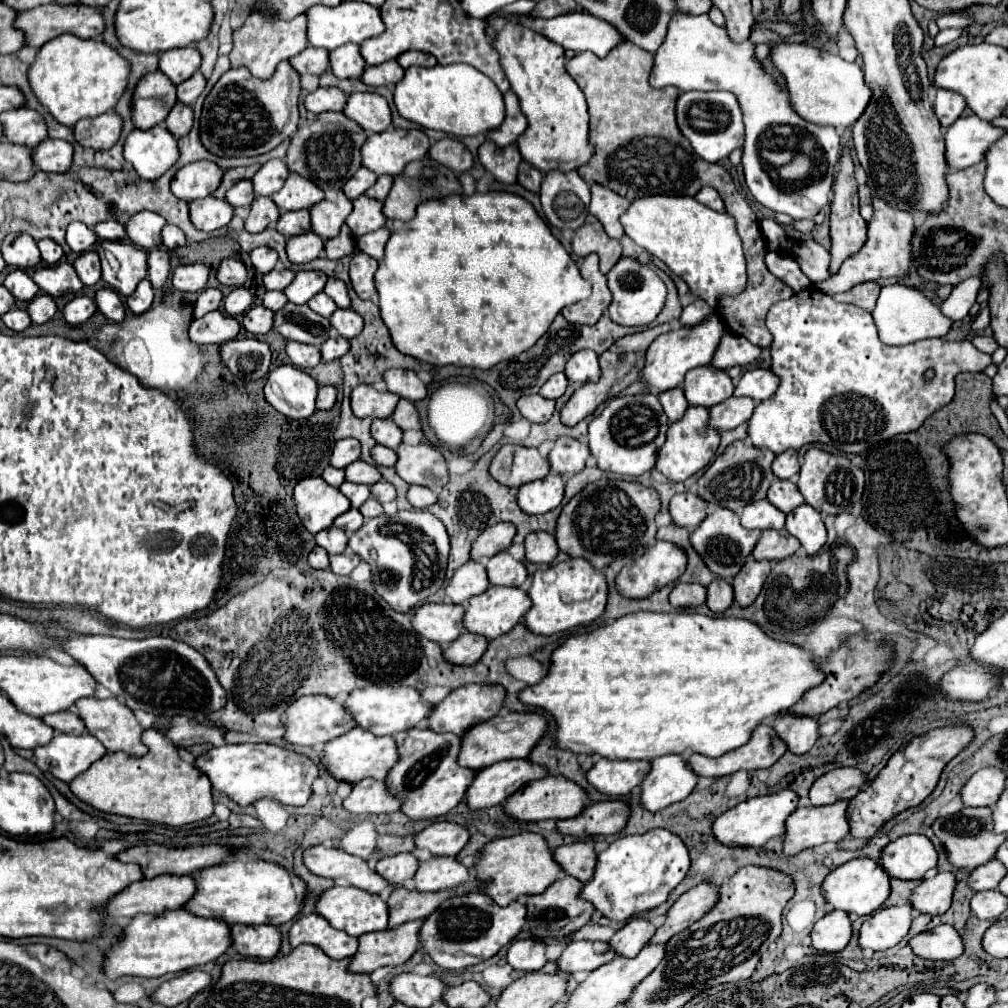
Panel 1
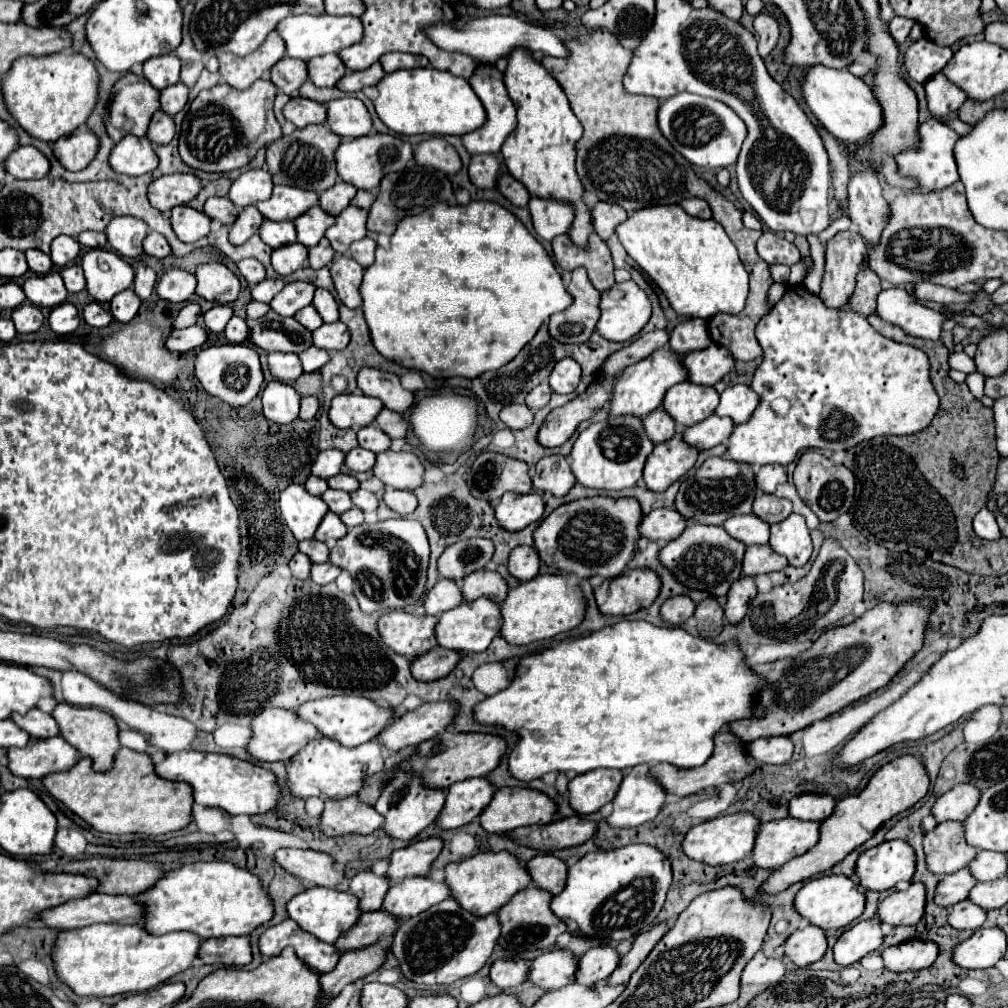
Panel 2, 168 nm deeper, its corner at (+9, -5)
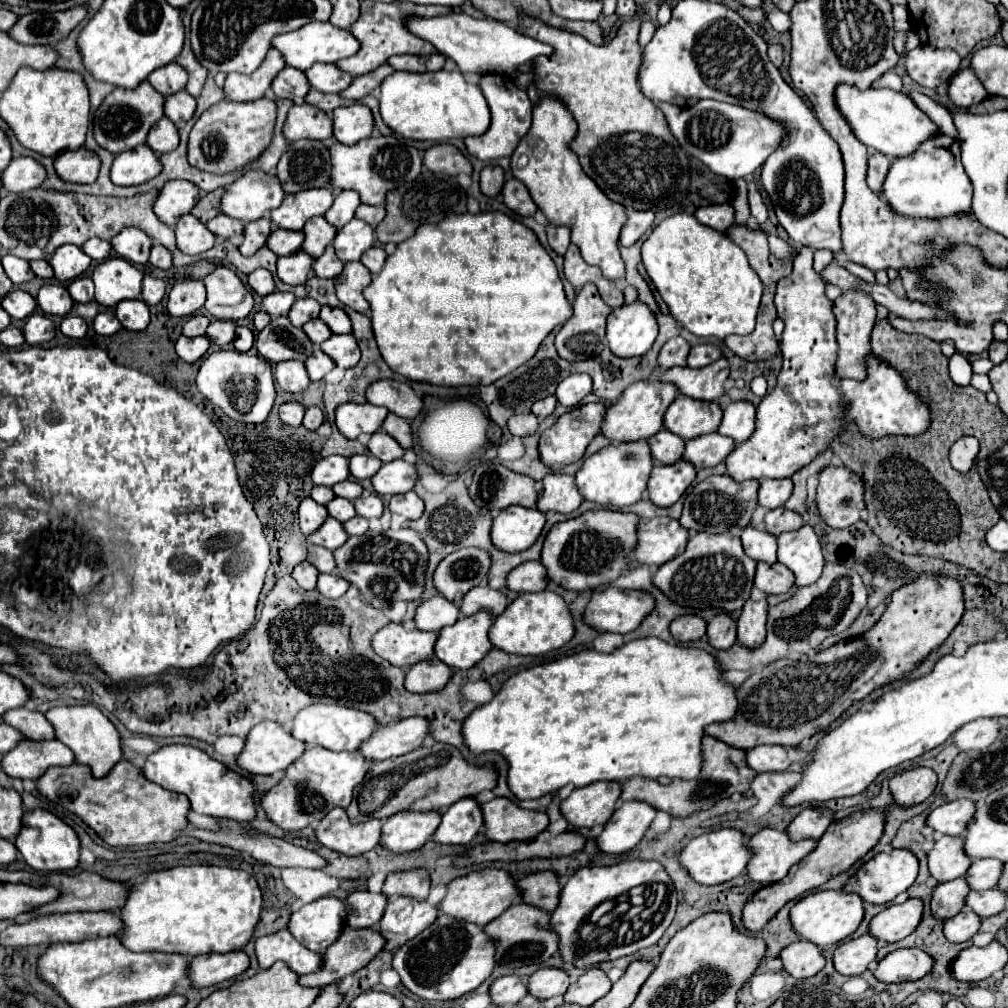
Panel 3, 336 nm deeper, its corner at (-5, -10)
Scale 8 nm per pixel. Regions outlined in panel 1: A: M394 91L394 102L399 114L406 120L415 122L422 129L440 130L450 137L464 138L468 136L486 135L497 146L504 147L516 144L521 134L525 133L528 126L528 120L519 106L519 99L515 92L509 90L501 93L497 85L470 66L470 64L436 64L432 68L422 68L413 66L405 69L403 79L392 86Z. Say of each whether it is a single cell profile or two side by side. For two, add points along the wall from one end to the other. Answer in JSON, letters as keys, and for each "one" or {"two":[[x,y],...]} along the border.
{"A":{"two":[[503,93],[504,117],[500,124],[496,128],[491,129],[486,136]]}}

